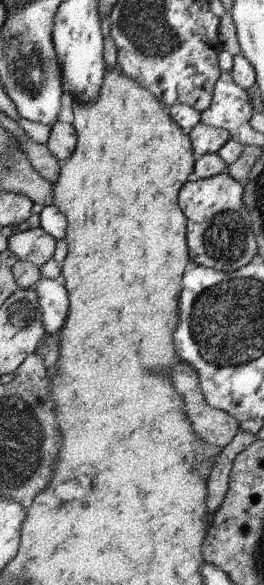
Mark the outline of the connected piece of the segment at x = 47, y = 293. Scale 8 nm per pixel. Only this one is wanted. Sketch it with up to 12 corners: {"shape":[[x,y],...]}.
{"shape":[[43,278],[37,288],[44,324],[55,336],[71,311],[68,287]]}

